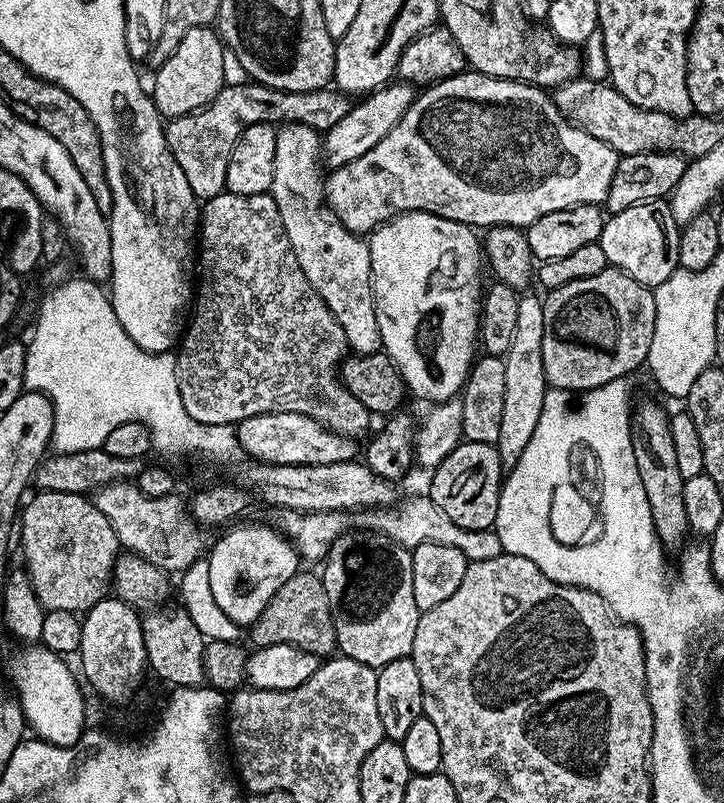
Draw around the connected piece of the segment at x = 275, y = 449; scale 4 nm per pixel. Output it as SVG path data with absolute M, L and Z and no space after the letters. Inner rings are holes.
M267 412L240 421L235 429L241 453L261 464L322 466L330 462L354 460L358 456L357 441L353 437L338 434L306 414Z

